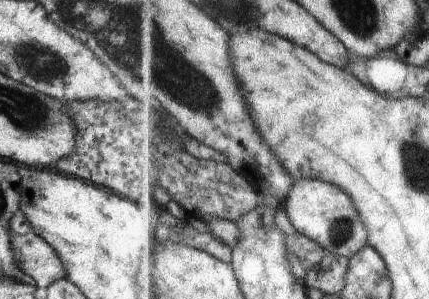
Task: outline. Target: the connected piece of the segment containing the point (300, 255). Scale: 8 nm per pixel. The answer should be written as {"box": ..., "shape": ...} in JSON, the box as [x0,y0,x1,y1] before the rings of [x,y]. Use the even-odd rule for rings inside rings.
{"box":[276,205,330,281],"shape":[[[284,205],[277,209],[276,221],[278,227],[287,234],[289,257],[293,261],[295,274],[305,281],[310,272],[326,259],[330,251],[319,241],[304,235],[292,223],[291,217]]]}

